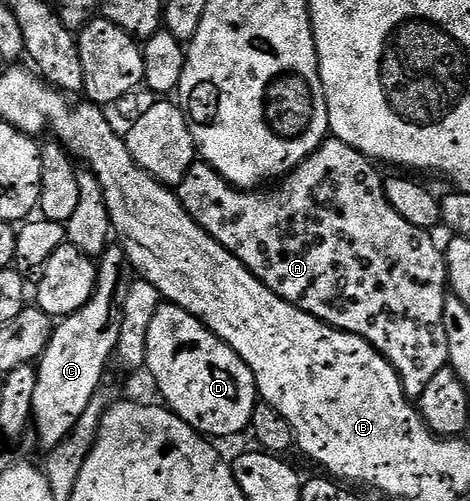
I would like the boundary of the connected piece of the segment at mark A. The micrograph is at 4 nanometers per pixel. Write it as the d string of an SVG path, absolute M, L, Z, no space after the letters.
M334 138L325 139L324 143L312 155L308 155L289 175L283 176L275 184L273 191L264 189L241 189L233 187L203 161L197 161L190 165L186 177L182 177L178 188L180 204L186 209L186 213L195 223L210 237L214 237L228 252L250 272L255 279L262 281L278 297L282 297L288 303L292 303L298 309L310 313L315 319L323 323L329 323L338 331L349 331L352 335L362 337L372 346L398 373L402 381L402 389L409 399L416 401L426 385L433 380L439 370L447 368L448 342L446 341L446 325L442 325L442 313L444 312L444 300L448 287L448 264L443 250L436 248L436 243L431 239L429 232L422 227L410 225L406 217L394 213L390 201L384 192L384 179L376 172L377 164L363 155L358 149L346 145Z

